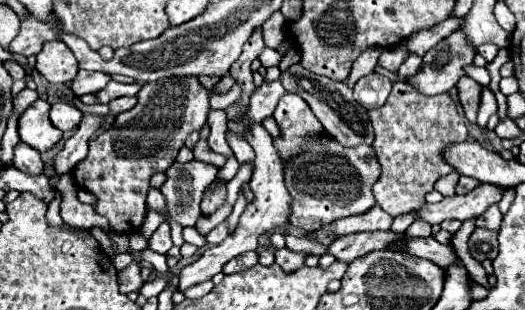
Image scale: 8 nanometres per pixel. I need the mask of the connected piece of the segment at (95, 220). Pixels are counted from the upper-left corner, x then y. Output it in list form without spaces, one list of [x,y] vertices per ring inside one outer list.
[[[71,172],[59,176],[57,190],[61,194],[61,216],[67,224],[75,228],[87,228],[87,230],[97,226],[107,234],[111,232],[111,228],[107,228],[107,220],[103,220],[103,216],[97,216],[93,206],[87,206],[77,198],[79,186],[75,184]]]

